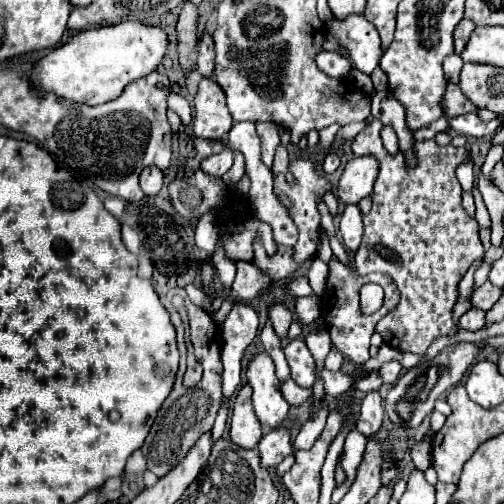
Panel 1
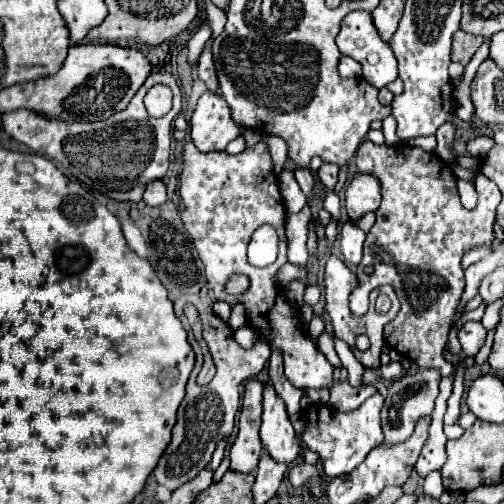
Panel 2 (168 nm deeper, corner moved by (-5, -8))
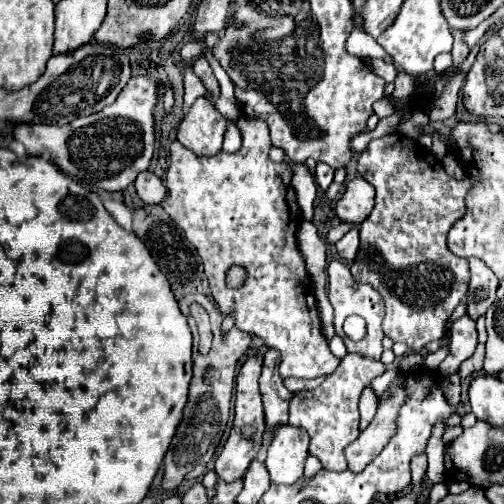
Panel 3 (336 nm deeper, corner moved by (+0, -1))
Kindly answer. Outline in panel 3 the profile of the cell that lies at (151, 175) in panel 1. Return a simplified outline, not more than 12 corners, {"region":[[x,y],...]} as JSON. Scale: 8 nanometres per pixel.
{"region":[[152,171],[136,177],[144,203],[162,203],[166,187]]}

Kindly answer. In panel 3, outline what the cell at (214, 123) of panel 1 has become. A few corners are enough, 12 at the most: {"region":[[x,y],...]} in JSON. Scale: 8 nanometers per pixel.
{"region":[[198,97],[176,139],[196,155],[216,155],[228,121]]}

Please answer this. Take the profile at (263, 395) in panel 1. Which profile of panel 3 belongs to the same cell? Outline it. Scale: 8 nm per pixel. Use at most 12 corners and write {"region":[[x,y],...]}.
{"region":[[278,425],[266,449],[272,483],[302,477],[308,433]]}

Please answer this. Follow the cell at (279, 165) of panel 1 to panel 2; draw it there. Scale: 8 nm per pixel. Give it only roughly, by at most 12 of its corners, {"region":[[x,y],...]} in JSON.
{"region":[[293,172],[279,174],[287,212],[299,212],[307,204]]}

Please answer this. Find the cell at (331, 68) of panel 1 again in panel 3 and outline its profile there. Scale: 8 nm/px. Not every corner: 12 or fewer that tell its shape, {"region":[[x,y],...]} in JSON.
{"region":[[354,29],[346,41],[346,53],[360,59],[392,59],[368,33]]}

